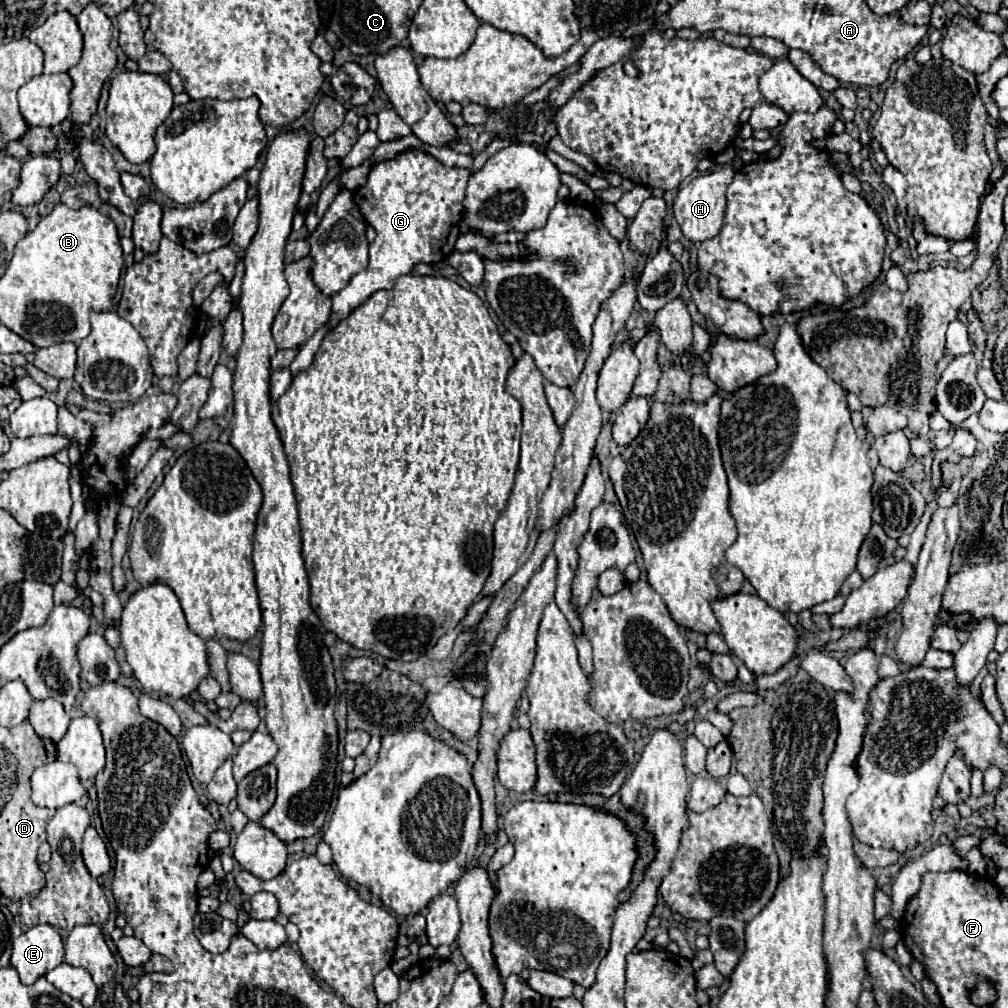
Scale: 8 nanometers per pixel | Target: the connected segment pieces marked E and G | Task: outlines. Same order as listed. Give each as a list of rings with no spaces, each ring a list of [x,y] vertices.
[[[35,925],[13,941],[11,965],[17,969],[25,985],[35,983],[39,977],[63,963],[63,941],[55,927]]]
[[[409,149],[393,159],[371,167],[367,183],[353,191],[353,201],[365,221],[375,227],[377,237],[369,245],[369,265],[357,273],[345,289],[333,297],[333,315],[329,327],[335,327],[355,307],[367,301],[379,289],[391,289],[401,275],[411,273],[417,263],[437,263],[445,259],[459,237],[463,197],[469,169],[445,167],[433,155],[421,149]]]

